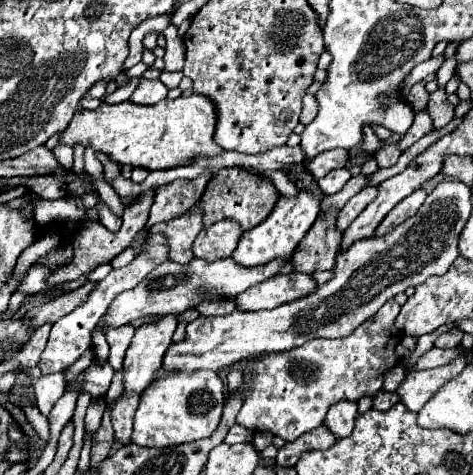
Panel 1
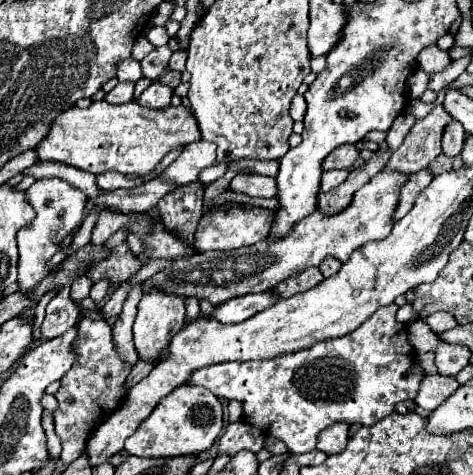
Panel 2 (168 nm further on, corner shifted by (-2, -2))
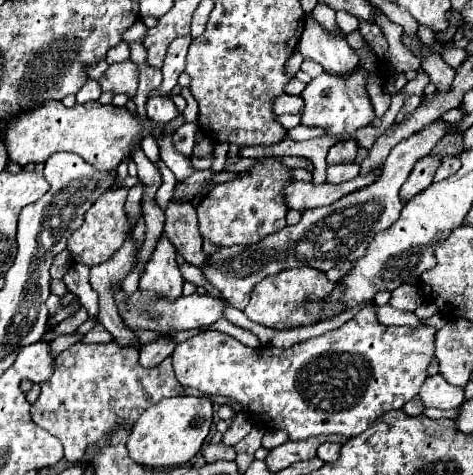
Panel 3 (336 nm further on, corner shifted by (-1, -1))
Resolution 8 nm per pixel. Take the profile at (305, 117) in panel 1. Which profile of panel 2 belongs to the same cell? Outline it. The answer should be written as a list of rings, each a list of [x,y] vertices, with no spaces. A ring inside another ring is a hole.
[[[294,95],[292,103],[290,103],[290,117],[294,121],[302,121],[304,113],[306,113],[306,101],[304,101],[304,97],[302,95]]]

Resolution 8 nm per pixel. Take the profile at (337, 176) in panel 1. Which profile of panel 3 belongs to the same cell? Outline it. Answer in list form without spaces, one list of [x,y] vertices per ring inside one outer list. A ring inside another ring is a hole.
[[[333,164],[327,168],[327,182],[341,184],[359,176],[359,164]]]

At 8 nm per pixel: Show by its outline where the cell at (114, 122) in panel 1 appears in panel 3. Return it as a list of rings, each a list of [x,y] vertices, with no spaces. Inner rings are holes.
[[[45,102],[31,110],[31,114],[23,114],[23,118],[3,126],[3,140],[7,142],[11,162],[19,162],[21,166],[45,162],[55,152],[73,152],[95,170],[109,172],[123,160],[131,160],[135,148],[141,146],[145,136],[153,134],[153,128],[157,128],[157,124],[151,118],[145,116],[141,120],[137,112],[131,112],[125,106],[87,102],[67,108],[63,102]]]

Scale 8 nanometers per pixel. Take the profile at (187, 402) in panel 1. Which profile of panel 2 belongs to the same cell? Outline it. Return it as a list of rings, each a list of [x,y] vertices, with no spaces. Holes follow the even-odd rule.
[[[182,385],[166,395],[156,409],[140,423],[136,433],[126,439],[128,455],[136,457],[180,457],[198,455],[212,447],[222,429],[222,405],[216,395],[204,387]]]

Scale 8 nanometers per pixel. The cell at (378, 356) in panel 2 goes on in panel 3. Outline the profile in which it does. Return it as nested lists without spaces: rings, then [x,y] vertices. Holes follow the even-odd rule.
[[[371,302],[341,328],[309,338],[291,348],[251,348],[227,334],[203,330],[177,344],[173,352],[173,370],[181,386],[191,386],[203,394],[237,402],[243,412],[249,414],[253,424],[261,424],[265,430],[283,430],[293,442],[321,434],[341,434],[345,438],[353,438],[365,432],[381,414],[403,408],[405,402],[419,394],[419,388],[427,378],[427,366],[433,358],[433,336],[435,328],[431,326],[409,328],[381,324],[375,314],[375,302]]]

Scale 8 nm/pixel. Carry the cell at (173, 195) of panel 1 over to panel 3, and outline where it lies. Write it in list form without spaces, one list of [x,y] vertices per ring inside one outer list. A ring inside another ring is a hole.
[[[169,202],[163,234],[171,240],[177,252],[193,266],[201,266],[207,254],[201,250],[201,236],[197,230],[197,214],[193,202]]]

